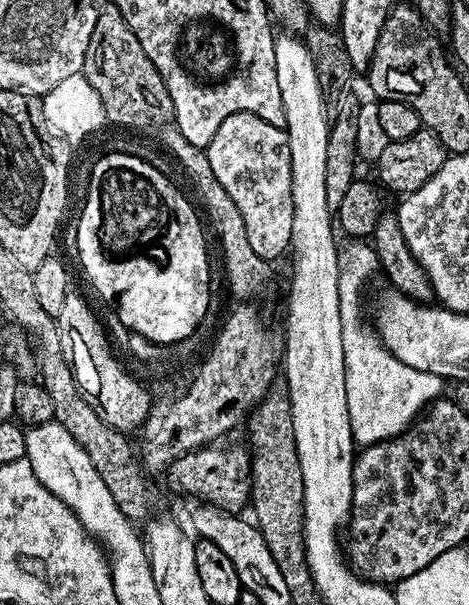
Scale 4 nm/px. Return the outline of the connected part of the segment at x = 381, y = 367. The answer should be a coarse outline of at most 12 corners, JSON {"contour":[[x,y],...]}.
{"contour":[[354,238],[338,254],[348,418],[354,443],[399,436],[443,395],[362,321]]}

